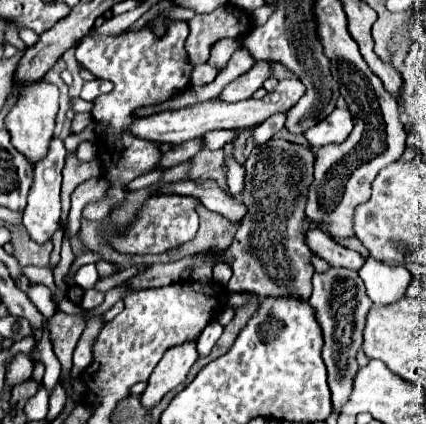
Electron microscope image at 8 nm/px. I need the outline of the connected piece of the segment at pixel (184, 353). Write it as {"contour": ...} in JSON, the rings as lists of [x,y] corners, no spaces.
{"contour":[[[197,339],[185,341],[181,345],[171,347],[169,351],[165,351],[163,359],[157,363],[157,367],[153,369],[153,373],[147,381],[147,389],[143,391],[141,403],[145,407],[157,405],[165,393],[169,393],[171,389],[175,389],[177,385],[181,385],[185,381],[191,365],[197,359],[199,359]]]}

